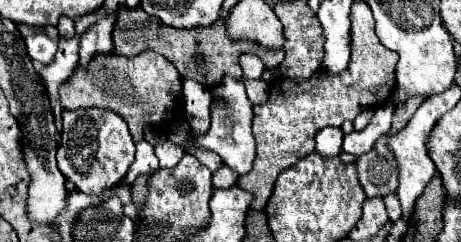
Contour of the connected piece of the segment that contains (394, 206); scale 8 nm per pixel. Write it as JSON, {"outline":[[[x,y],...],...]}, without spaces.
{"outline":[[[390,194],[384,198],[384,204],[386,204],[386,210],[388,210],[388,216],[392,222],[396,222],[400,218],[400,202],[396,198],[396,194]]]}

